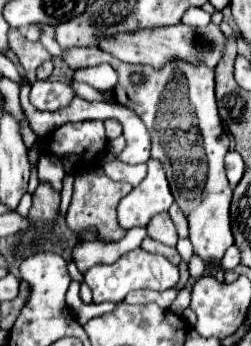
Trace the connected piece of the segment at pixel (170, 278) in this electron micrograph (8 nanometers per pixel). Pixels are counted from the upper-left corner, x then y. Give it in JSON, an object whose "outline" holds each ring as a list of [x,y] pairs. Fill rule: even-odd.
{"outline":[[[132,251],[122,255],[116,263],[112,265],[98,265],[92,267],[86,275],[84,281],[90,285],[92,293],[94,293],[94,303],[104,303],[104,301],[114,301],[120,303],[124,301],[124,297],[130,291],[136,289],[152,289],[152,291],[166,291],[172,289],[178,283],[178,267],[174,267],[166,257],[156,255],[156,253],[148,253],[148,251]]]}

